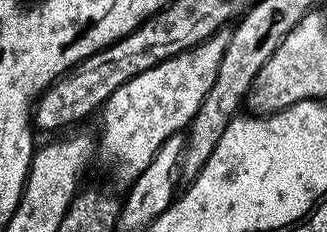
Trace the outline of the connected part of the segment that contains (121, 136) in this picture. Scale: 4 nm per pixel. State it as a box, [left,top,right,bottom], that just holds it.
[97,30,228,185]

